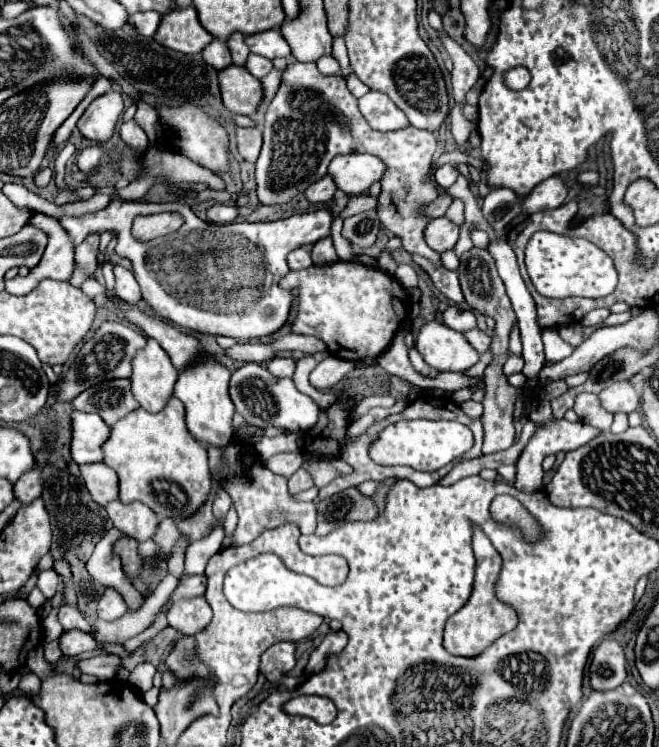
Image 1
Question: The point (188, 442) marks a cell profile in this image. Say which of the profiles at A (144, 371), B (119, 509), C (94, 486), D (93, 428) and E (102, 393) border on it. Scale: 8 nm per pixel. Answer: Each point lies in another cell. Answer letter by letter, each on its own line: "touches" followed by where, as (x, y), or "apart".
A: touches (158, 411)
B: touches (141, 503)
C: touches (116, 474)
D: touches (103, 443)
E: touches (124, 415)

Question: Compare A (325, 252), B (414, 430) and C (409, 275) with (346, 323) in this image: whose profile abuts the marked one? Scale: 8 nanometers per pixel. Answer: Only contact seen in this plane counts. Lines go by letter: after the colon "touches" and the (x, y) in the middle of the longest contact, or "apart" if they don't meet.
A: touches (326, 264)
B: apart
C: touches (399, 283)

